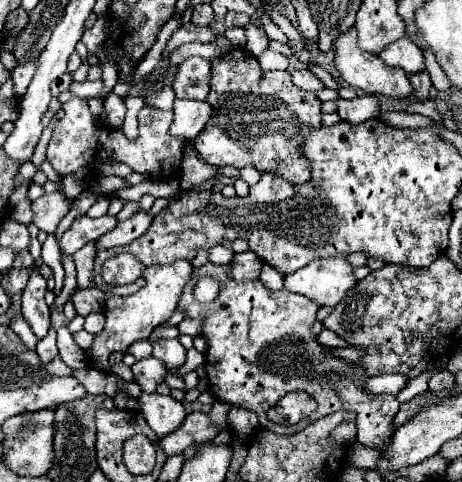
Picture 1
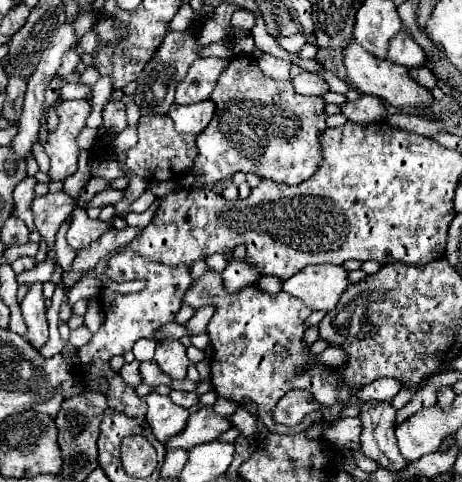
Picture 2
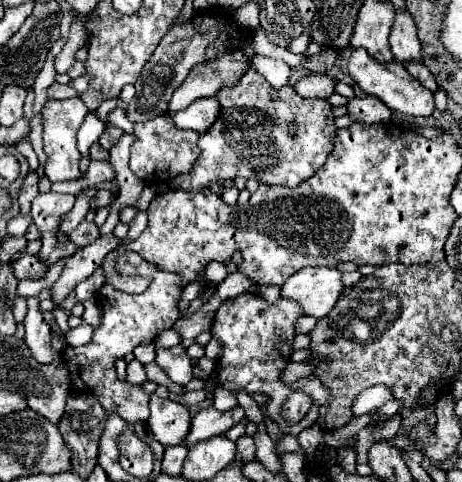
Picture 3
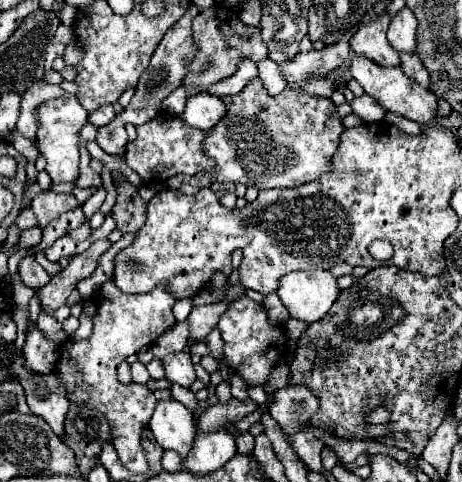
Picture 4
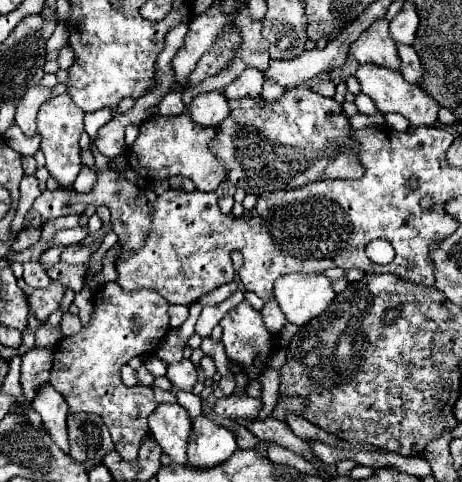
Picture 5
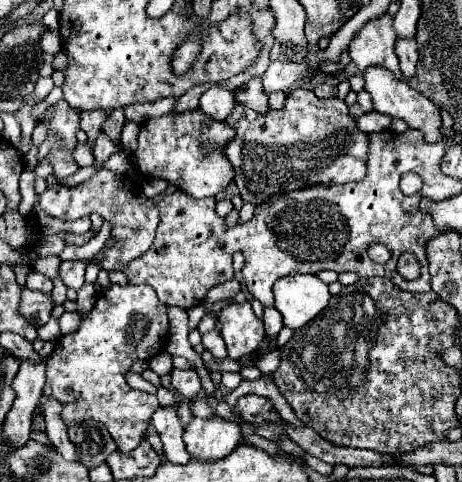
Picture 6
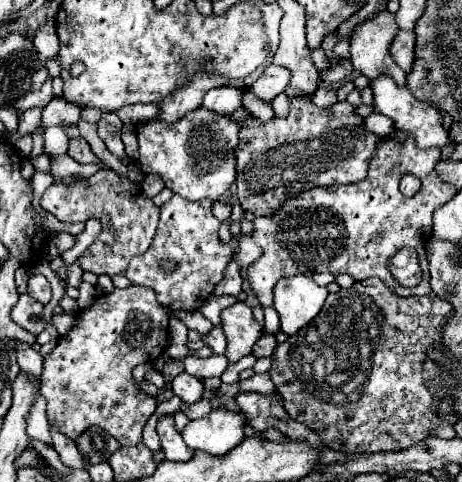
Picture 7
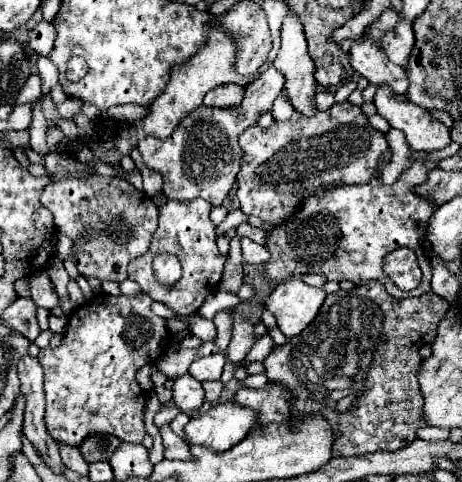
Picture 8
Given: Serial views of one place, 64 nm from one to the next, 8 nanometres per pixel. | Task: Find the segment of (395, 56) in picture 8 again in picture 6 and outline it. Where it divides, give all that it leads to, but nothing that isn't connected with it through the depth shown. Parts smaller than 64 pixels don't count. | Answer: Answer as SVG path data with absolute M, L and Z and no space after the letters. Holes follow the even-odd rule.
M396 40L394 52L400 60L400 70L404 74L404 80L410 80L416 74L416 62L418 62L416 42L414 40Z

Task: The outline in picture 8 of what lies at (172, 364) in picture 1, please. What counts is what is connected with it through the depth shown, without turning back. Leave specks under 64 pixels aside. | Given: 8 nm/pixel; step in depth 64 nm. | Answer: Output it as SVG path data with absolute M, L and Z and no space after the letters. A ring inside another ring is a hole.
M184 374L180 376L174 386L172 386L172 392L174 392L174 404L180 408L182 414L186 416L192 416L200 410L200 406L204 404L204 388L198 380L194 380L190 374Z

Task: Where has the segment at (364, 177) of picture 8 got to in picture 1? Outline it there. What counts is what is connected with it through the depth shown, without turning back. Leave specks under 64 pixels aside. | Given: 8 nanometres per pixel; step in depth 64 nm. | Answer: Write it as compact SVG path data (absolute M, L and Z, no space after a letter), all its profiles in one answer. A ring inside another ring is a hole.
M232 50L224 56L218 56L212 60L212 90L208 94L208 102L212 104L212 116L206 124L206 128L196 136L194 148L198 152L198 158L210 166L224 168L244 168L254 166L258 172L278 172L282 178L286 178L292 184L304 184L310 180L310 164L300 154L300 146L312 134L312 130L322 128L322 102L316 94L298 90L292 80L290 72L264 72L258 64L258 60L248 50Z

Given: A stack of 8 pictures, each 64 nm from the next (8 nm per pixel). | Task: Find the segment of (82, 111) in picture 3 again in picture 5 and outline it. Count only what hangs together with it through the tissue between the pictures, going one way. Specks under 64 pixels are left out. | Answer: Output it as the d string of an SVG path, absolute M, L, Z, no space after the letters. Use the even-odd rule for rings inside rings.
M68 94L50 98L40 106L38 112L38 132L42 134L40 150L46 156L46 168L50 170L50 176L54 176L62 186L72 186L80 172L78 140L82 134L82 120L84 120L84 110L76 108L76 104L72 104Z

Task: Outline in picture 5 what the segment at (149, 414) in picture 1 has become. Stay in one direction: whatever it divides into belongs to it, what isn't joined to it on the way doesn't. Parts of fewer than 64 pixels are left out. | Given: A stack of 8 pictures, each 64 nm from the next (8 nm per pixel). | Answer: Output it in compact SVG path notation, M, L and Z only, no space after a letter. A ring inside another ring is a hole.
M158 404L150 416L150 432L176 464L186 464L186 446L192 420L180 404Z

